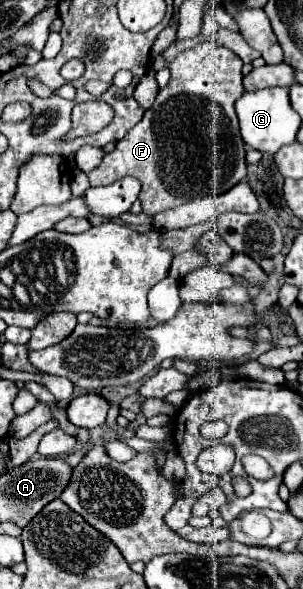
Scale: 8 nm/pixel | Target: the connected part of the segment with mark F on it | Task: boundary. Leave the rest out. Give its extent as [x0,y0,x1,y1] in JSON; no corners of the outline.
[88,39,246,215]

